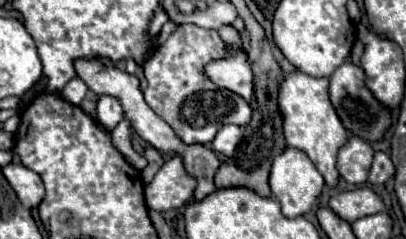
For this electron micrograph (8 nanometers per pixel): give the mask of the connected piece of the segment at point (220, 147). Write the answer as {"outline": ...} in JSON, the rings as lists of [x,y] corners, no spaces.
{"outline":[[[226,125],[218,131],[216,139],[212,141],[212,149],[224,157],[232,157],[240,139],[242,139],[242,129],[236,125]]]}

